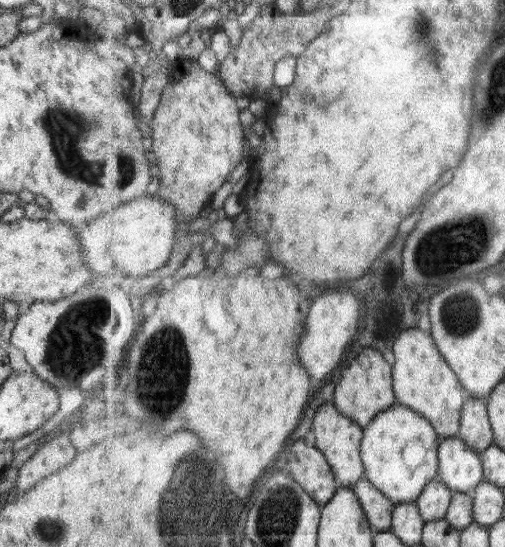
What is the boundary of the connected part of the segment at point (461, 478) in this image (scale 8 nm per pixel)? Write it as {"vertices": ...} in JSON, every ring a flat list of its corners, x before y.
{"vertices":[[447,437,440,448,440,478,457,492,474,493,476,488,487,481,486,466,480,451,469,447,460,437]]}

